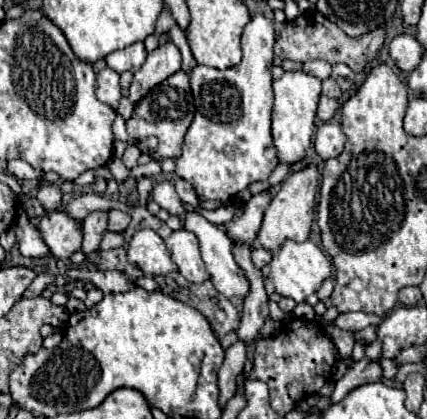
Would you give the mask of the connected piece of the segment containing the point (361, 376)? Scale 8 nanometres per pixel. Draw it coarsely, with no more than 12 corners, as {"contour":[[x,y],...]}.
{"contour":[[379,359],[357,361],[337,383],[331,403],[341,401],[351,389],[379,381]]}

